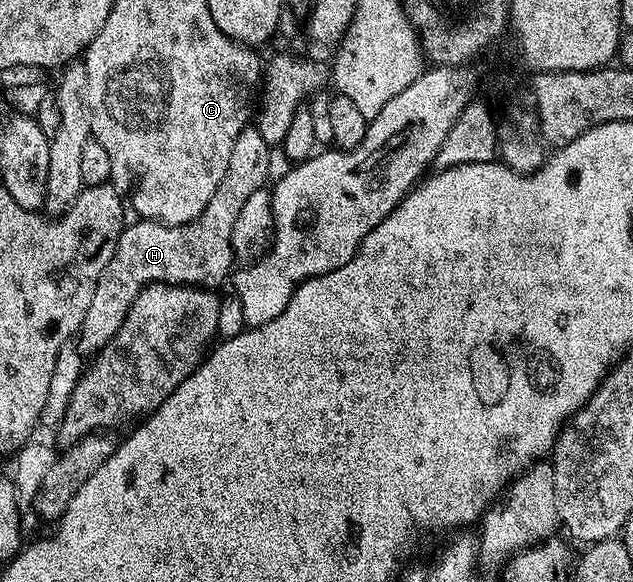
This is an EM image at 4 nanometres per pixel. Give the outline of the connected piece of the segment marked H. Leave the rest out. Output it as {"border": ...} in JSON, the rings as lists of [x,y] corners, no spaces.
{"border":[[[248,125],[237,137],[237,142],[233,144],[233,154],[229,156],[229,169],[225,169],[225,177],[221,177],[221,185],[217,185],[217,193],[213,193],[213,201],[209,201],[209,205],[205,205],[201,217],[197,217],[185,225],[169,225],[168,223],[158,223],[155,219],[139,219],[134,221],[135,223],[128,222],[124,226],[121,233],[121,241],[117,241],[117,253],[113,253],[113,258],[110,259],[109,265],[105,265],[105,270],[102,271],[101,277],[97,277],[97,289],[93,289],[93,301],[89,304],[89,313],[85,313],[85,321],[79,326],[77,344],[79,343],[81,350],[88,351],[88,353],[100,351],[111,340],[113,333],[117,333],[117,329],[121,329],[121,321],[125,321],[125,313],[129,313],[129,307],[133,305],[137,295],[148,287],[150,283],[185,283],[193,287],[215,289],[218,288],[218,283],[223,283],[226,279],[228,282],[229,276],[233,271],[233,266],[231,267],[231,259],[233,260],[231,238],[233,237],[234,222],[241,209],[244,208],[245,201],[248,201],[254,192],[265,187],[267,174],[271,171],[271,153],[273,153],[272,148],[261,137],[257,127],[255,125]]]}

